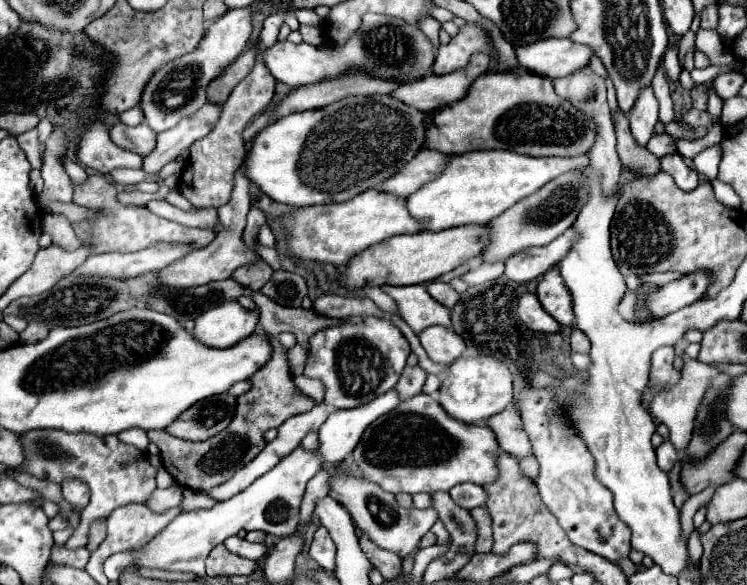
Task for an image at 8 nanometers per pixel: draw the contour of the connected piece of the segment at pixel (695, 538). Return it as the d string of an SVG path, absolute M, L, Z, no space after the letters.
M695 530L689 540L687 540L687 552L689 552L689 560L691 564L697 568L699 566L699 560L701 560L701 554L703 554L703 548L701 548L701 542L699 542L699 532Z

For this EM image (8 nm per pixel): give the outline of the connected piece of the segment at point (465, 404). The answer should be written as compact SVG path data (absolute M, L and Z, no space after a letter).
M493 356L459 358L449 366L449 374L439 388L439 404L445 412L461 422L479 424L489 416L505 410L513 402L513 378L509 368Z

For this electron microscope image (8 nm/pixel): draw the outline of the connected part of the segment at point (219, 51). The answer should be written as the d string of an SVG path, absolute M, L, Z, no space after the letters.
M249 8L229 10L225 16L221 16L207 28L205 36L201 38L201 42L197 44L197 48L193 52L183 54L167 64L163 64L159 70L155 70L155 74L145 84L145 90L143 90L141 102L139 102L143 116L145 116L145 124L153 132L159 134L163 130L177 126L179 120L197 112L207 102L207 86L217 76L221 76L227 70L227 66L231 66L237 60L237 56L243 52L249 36L251 36Z

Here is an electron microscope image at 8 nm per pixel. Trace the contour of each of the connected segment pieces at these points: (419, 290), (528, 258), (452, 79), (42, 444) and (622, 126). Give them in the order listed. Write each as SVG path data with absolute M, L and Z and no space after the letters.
M423 284L419 286L383 286L381 290L397 302L399 314L413 328L415 334L423 332L429 326L451 328L449 308L433 300Z
M567 230L563 236L555 238L551 244L541 248L531 248L527 252L519 252L505 262L505 276L517 284L527 284L539 276L543 276L551 266L559 264L561 258L571 248L571 240L575 234Z
M475 52L465 68L459 68L445 76L425 76L413 82L401 84L397 90L391 92L391 96L407 106L419 108L421 112L435 112L437 108L443 108L459 98L463 98L463 92L473 84L473 80L483 74L489 66L489 56L483 52Z
M43 430L27 432L21 436L27 452L27 464L23 470L33 472L33 476L61 484L67 478L83 480L91 490L91 500L81 512L81 524L67 540L69 548L79 548L87 544L87 528L99 518L107 518L117 506L129 502L147 504L155 486L157 470L151 466L147 452L121 442L117 436L95 436L95 434L71 434L63 430Z
M617 110L613 112L613 126L617 134L617 152L623 166L635 170L639 176L653 176L659 172L659 158L651 156L647 148L639 148L631 136L627 116Z

